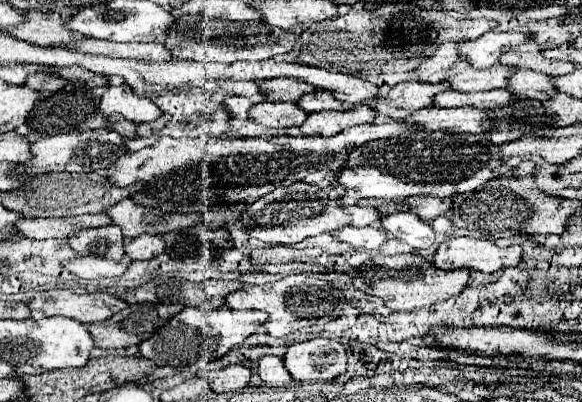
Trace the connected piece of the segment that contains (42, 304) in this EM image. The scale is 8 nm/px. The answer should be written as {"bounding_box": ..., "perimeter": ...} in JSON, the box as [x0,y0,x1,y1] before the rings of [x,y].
{"bounding_box":[28,290,128,324],"perimeter":[[[50,290],[32,298],[28,306],[32,310],[34,320],[48,316],[68,316],[84,324],[92,324],[112,318],[128,304],[122,298],[106,292],[76,294],[70,290]]]}

